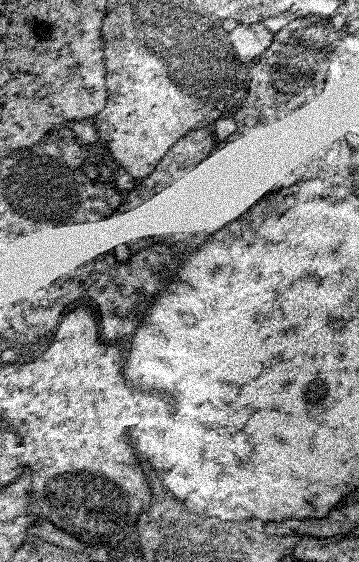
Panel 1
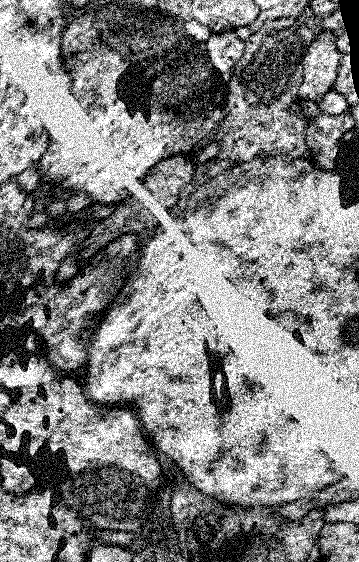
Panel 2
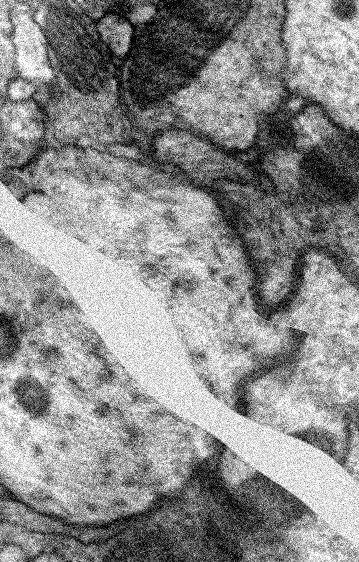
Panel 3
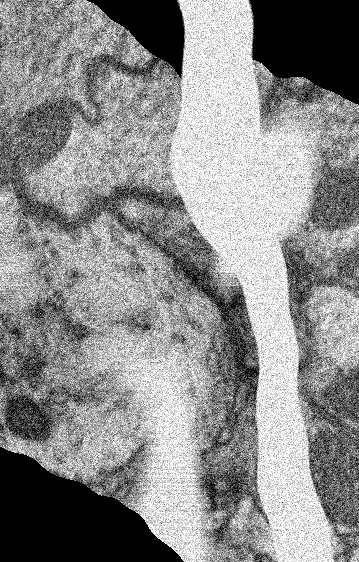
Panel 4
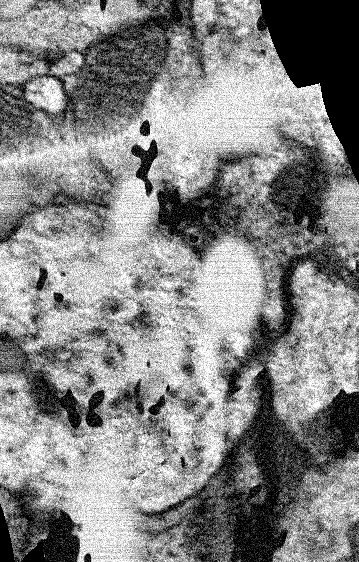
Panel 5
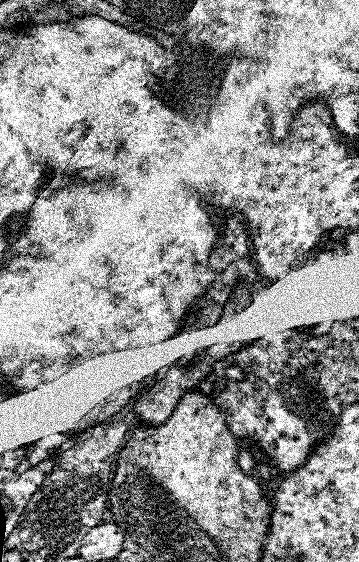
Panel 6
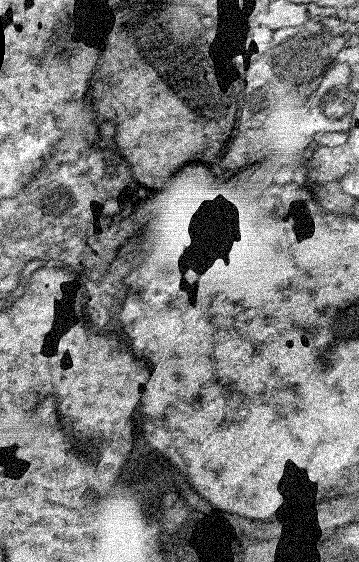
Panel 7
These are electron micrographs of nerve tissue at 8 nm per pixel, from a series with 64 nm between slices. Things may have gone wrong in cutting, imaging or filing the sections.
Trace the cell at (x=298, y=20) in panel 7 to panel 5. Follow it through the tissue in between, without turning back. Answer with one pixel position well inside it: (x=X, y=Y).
(x=2, y=66)

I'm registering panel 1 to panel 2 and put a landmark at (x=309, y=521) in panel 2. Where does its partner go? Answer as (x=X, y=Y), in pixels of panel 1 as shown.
(x=278, y=547)

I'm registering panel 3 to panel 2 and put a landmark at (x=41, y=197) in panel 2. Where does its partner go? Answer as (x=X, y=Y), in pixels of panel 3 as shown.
(x=285, y=123)

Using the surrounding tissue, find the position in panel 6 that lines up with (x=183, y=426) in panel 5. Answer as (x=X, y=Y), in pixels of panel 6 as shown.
(x=145, y=138)

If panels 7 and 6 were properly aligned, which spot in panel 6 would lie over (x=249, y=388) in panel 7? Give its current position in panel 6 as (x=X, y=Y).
(x=92, y=185)

